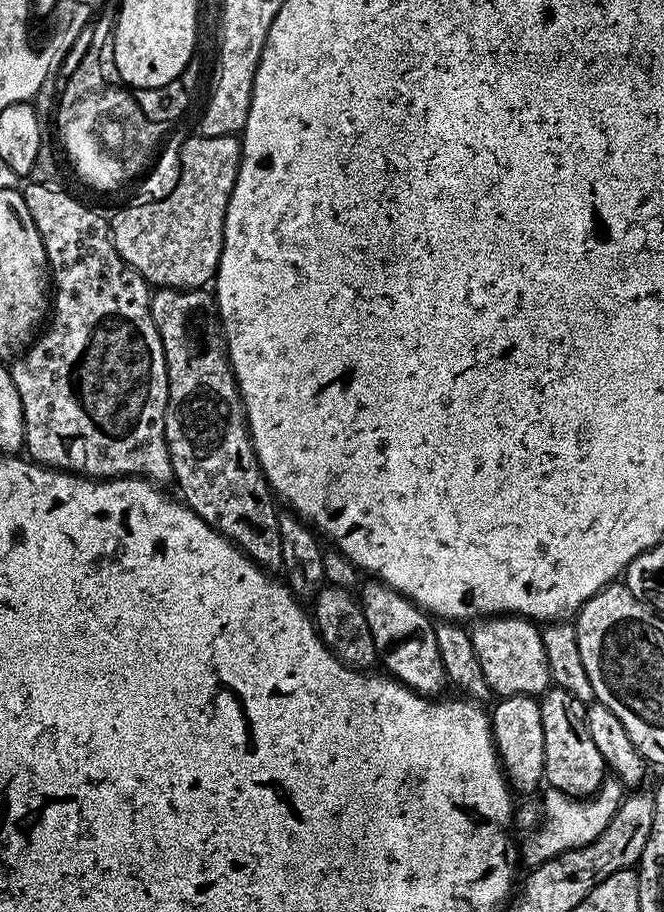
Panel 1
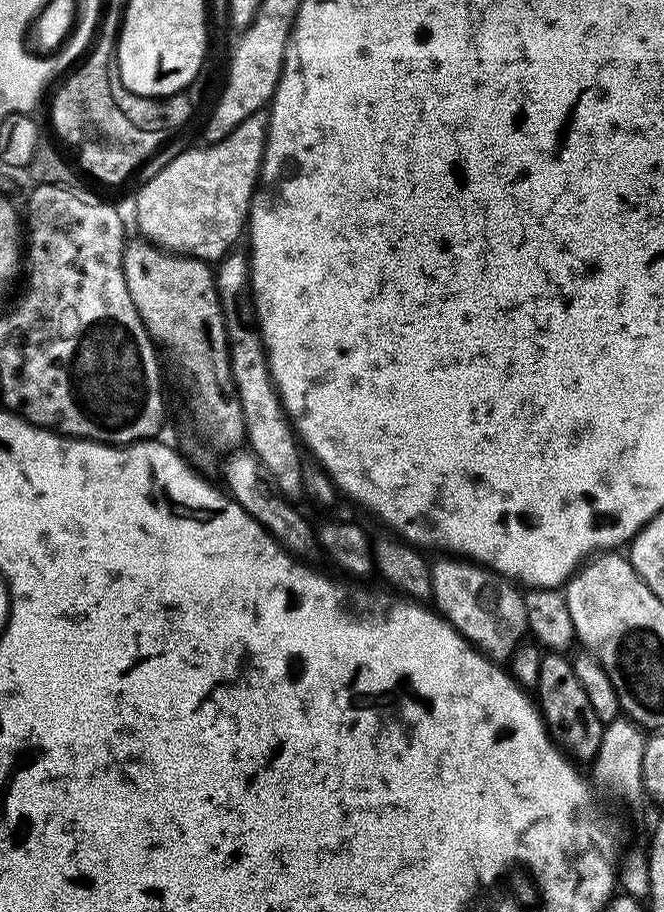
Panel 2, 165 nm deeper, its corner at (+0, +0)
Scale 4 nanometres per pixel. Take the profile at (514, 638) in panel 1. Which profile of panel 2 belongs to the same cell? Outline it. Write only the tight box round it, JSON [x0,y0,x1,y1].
[431,554,530,662]

